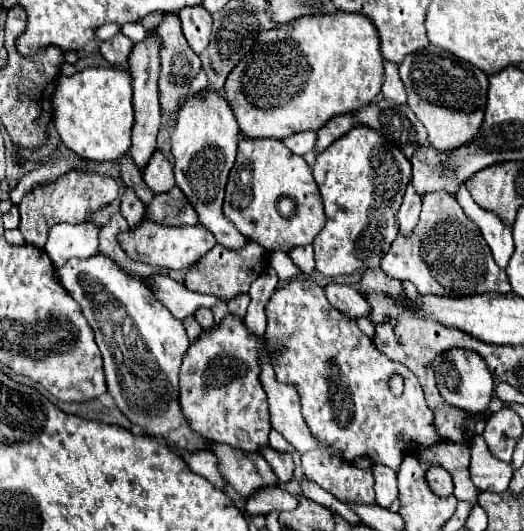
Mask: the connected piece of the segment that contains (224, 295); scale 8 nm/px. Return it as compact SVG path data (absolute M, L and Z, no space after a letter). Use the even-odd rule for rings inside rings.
M247 242L243 250L223 250L223 246L217 244L199 262L195 262L195 266L189 268L185 276L185 286L199 294L213 294L221 300L231 300L241 292L249 292L251 282L267 270L269 262L263 262L263 254L267 252L257 242Z

